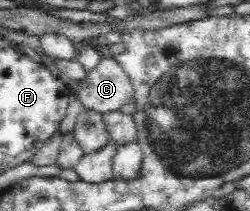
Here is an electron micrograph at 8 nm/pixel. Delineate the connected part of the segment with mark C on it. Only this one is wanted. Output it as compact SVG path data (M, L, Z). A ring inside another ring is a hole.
M105 53L100 61L94 70L86 71L86 76L79 82L77 96L85 110L103 115L120 110L133 100L133 85L114 56Z

